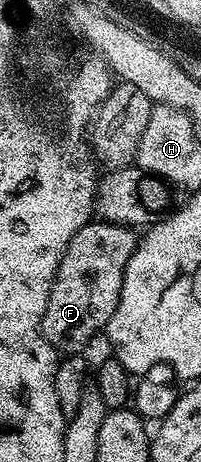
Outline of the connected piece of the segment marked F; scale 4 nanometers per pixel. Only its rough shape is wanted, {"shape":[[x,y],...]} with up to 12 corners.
{"shape":[[85,223],[54,274],[42,332],[81,352],[120,301],[131,228]]}

